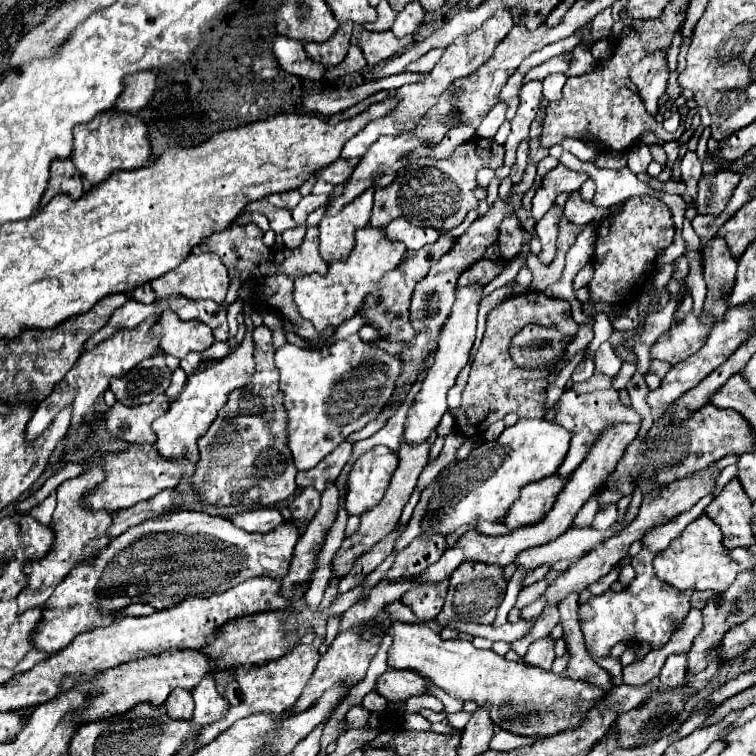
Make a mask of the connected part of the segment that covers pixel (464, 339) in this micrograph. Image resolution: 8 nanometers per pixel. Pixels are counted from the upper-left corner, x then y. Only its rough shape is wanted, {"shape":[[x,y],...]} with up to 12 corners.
{"shape":[[478,282],[458,288],[434,364],[406,418],[402,440],[424,442],[448,410],[466,366],[482,300]]}

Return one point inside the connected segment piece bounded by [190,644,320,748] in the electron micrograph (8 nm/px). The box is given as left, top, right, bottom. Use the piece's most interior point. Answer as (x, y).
(273, 688)

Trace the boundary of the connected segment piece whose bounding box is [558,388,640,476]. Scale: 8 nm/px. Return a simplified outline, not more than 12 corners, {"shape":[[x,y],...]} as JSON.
{"shape":[[614,388],[558,400],[558,424],[570,430],[568,456],[570,476],[604,426],[640,422]]}

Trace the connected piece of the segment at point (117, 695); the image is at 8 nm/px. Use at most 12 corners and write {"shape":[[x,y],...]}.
{"shape":[[170,650],[98,676],[82,724],[164,704],[208,674],[200,650]]}

